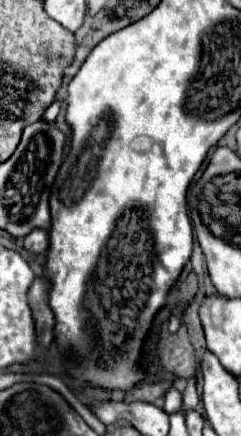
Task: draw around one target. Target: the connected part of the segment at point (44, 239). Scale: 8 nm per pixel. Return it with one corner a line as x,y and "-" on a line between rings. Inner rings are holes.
34,229
30,231
30,235
24,237
24,249
32,251
32,253
44,253
50,247
50,239
48,239
48,231
44,229

